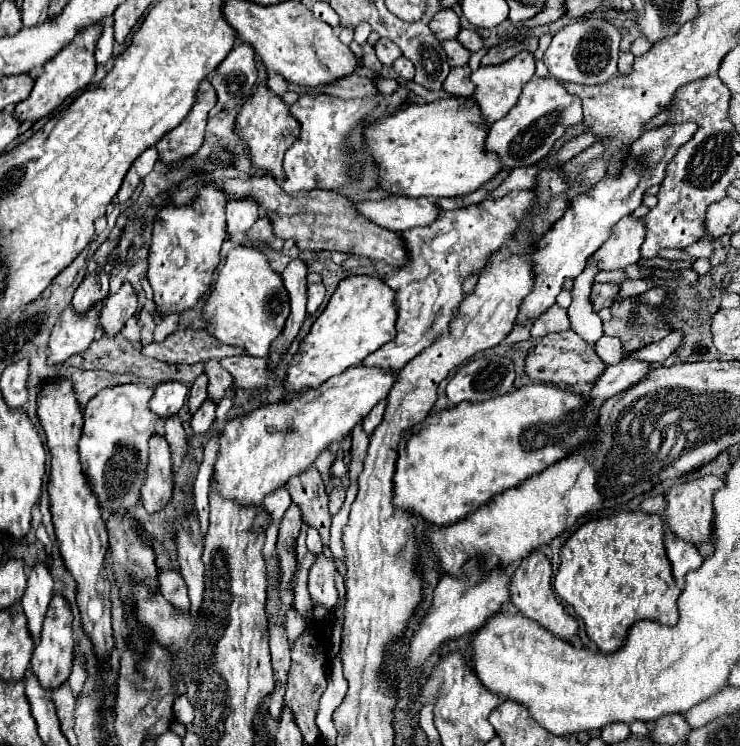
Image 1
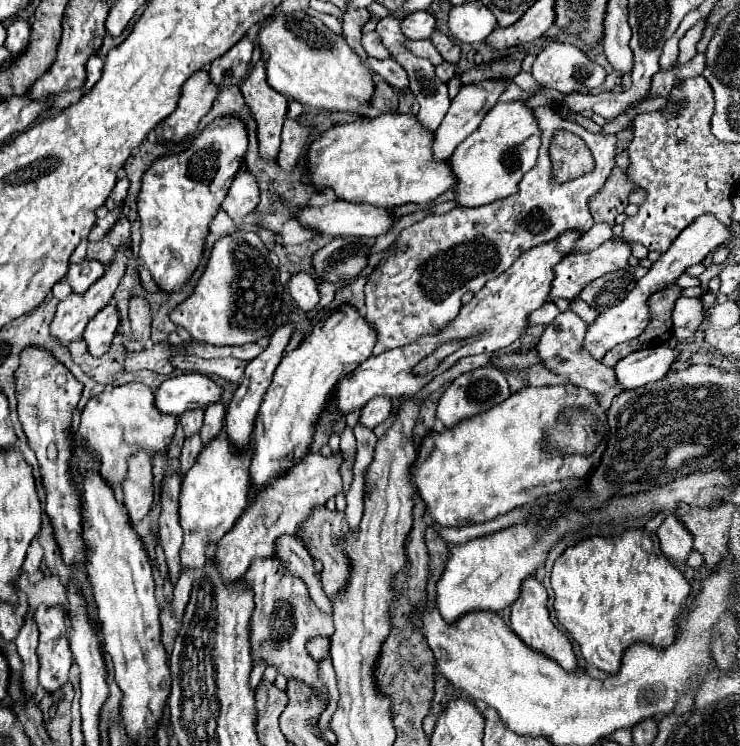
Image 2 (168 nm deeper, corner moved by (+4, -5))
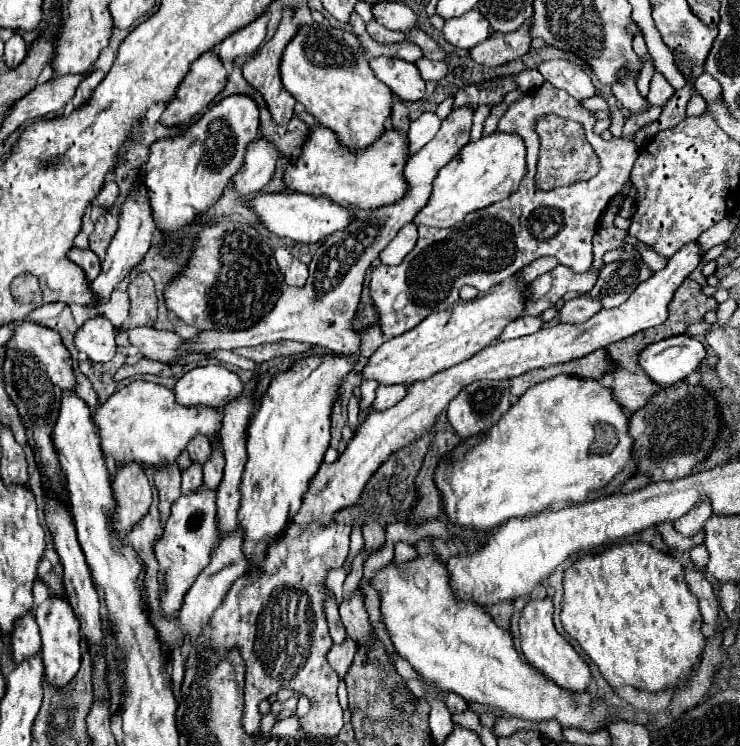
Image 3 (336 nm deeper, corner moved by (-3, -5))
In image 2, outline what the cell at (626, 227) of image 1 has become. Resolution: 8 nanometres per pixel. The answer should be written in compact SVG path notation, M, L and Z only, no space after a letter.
M605 241L599 249L591 253L577 253L563 257L561 263L557 263L553 287L547 301L553 299L575 299L583 291L587 283L593 279L611 273L615 269L627 267L627 259L631 255L631 249L627 243L617 241Z

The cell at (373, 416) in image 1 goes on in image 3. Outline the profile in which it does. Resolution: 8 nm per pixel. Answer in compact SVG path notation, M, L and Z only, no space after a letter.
M378 387L374 399L374 411L386 411L402 401L406 395L406 387Z

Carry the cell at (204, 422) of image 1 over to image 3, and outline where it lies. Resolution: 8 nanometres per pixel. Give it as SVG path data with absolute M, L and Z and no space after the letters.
M192 463L188 469L182 471L182 493L184 495L188 491L194 491L194 487L200 483L202 483L202 465Z

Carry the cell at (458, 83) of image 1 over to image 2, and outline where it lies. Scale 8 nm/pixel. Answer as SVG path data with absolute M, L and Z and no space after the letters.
M443 61L441 65L435 67L435 75L437 75L443 83L447 83L447 81L453 77L453 71L455 71L455 65L453 65L453 63L447 63L447 61Z

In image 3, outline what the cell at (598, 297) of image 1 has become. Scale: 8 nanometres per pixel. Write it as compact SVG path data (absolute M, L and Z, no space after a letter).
M626 249L624 255L602 267L598 283L590 293L586 293L590 299L598 299L602 307L610 309L628 299L628 295L652 273L644 265L640 253L636 249Z

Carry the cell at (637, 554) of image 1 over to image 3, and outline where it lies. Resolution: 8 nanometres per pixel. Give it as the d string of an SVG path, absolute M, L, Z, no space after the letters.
M642 541L614 545L614 547L604 549L602 553L586 555L586 557L578 559L576 563L572 563L566 569L566 573L564 573L564 605L562 605L560 621L562 621L564 631L580 643L582 651L598 665L600 673L604 675L604 679L612 687L630 685L630 687L636 687L636 689L642 689L642 691L662 691L662 689L674 687L680 677L686 677L694 669L694 665L698 663L700 653L704 649L704 641L706 641L706 637L700 631L700 627L702 627L702 615L700 615L700 609L698 609L698 597L690 591L690 587L688 587L688 583L684 579L684 567L672 555L668 555L668 553L664 553L664 551L648 545L648 543L642 543Z

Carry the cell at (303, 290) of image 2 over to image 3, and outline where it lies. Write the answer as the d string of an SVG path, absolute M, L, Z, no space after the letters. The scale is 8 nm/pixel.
M294 259L292 265L284 273L286 285L290 285L290 287L304 287L306 285L306 279L308 279L308 267L302 261Z

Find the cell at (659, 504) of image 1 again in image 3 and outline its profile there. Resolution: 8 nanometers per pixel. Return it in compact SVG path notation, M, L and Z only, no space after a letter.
M660 523L658 531L662 533L662 541L670 547L670 549L692 549L694 545L700 545L704 539L704 533L698 533L696 537L682 537L672 523Z

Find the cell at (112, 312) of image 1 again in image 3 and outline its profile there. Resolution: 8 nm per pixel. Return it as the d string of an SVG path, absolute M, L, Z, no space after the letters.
M102 315L88 319L76 333L76 349L92 361L106 363L116 355L116 327Z

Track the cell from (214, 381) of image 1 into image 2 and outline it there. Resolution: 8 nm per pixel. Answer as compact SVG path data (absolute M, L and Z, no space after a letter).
M213 403L205 409L205 421L203 421L203 429L201 429L201 441L203 445L209 445L223 429L223 417L225 417L225 405L221 403Z

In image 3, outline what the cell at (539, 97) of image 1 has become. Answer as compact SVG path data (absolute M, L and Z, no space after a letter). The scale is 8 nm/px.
M494 131L490 135L480 137L478 141L470 141L460 149L460 153L450 163L442 167L442 171L432 183L434 187L432 197L428 205L416 215L414 223L430 227L452 227L468 213L484 209L518 191L524 175L526 175L526 145L520 135Z

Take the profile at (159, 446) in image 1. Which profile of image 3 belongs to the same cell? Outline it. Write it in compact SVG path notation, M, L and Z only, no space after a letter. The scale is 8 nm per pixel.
M140 463L120 465L112 487L118 503L114 529L118 531L118 535L126 535L148 513L148 507L152 503L152 489Z

